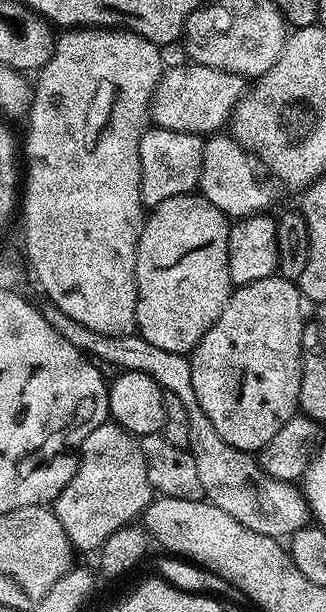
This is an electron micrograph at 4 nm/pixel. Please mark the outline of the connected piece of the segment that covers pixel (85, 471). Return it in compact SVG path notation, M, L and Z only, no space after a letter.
M106 423L95 427L79 446L81 462L73 469L73 478L52 502L59 523L74 550L85 553L100 550L103 542L125 525L132 525L155 500L155 490L147 479L147 463L138 438L123 426Z

